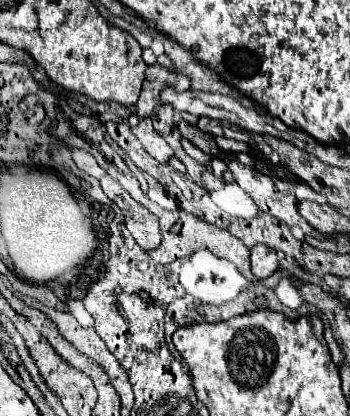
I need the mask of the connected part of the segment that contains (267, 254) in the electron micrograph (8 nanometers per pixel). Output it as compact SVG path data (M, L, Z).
M257 244L251 248L251 272L257 278L269 278L279 268L279 254L265 244Z

